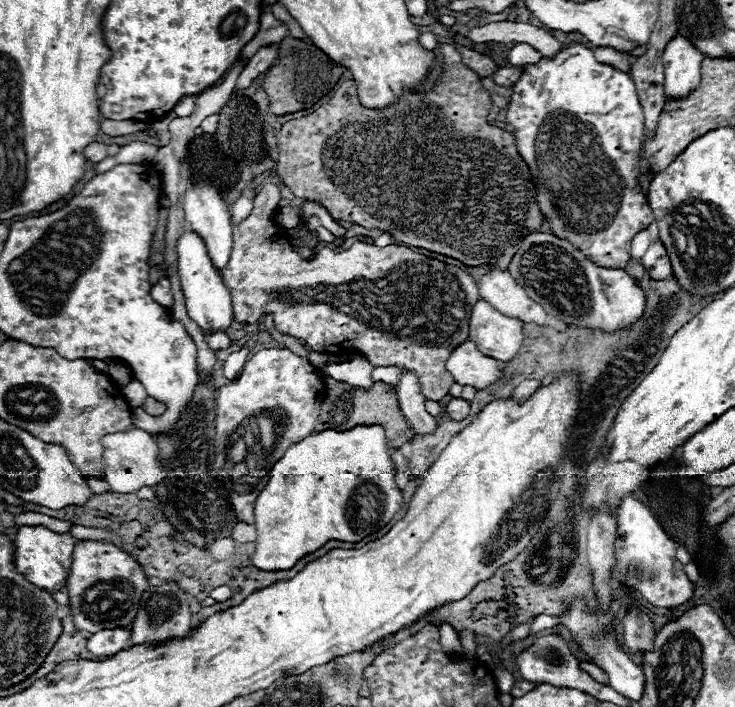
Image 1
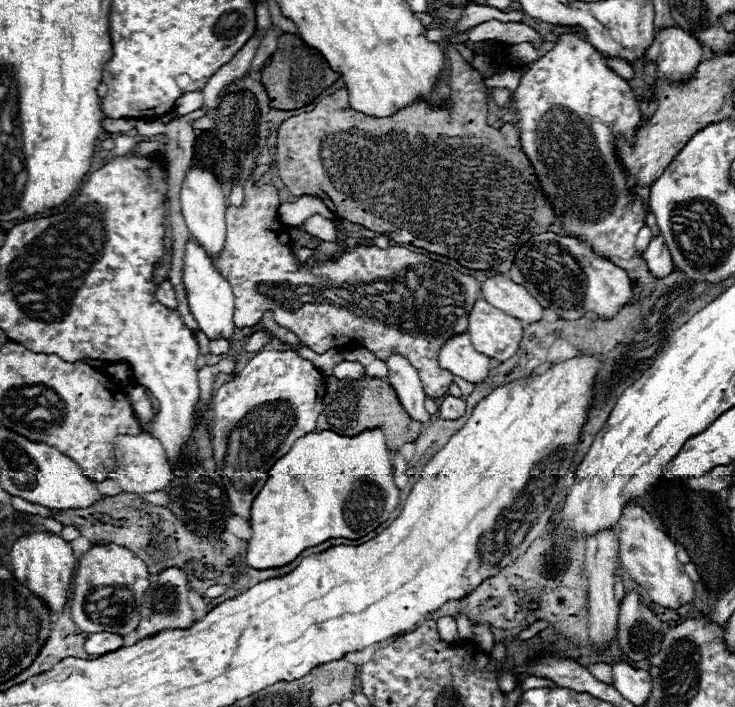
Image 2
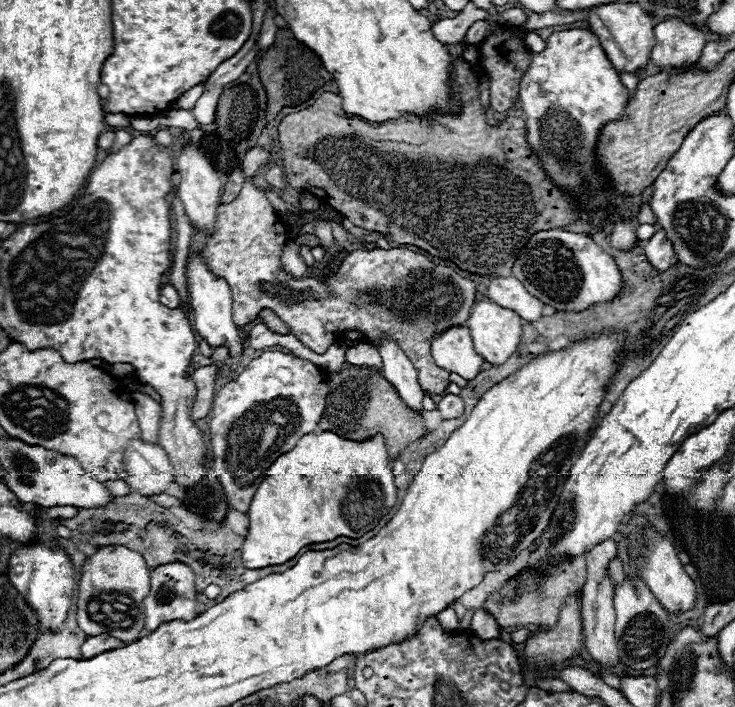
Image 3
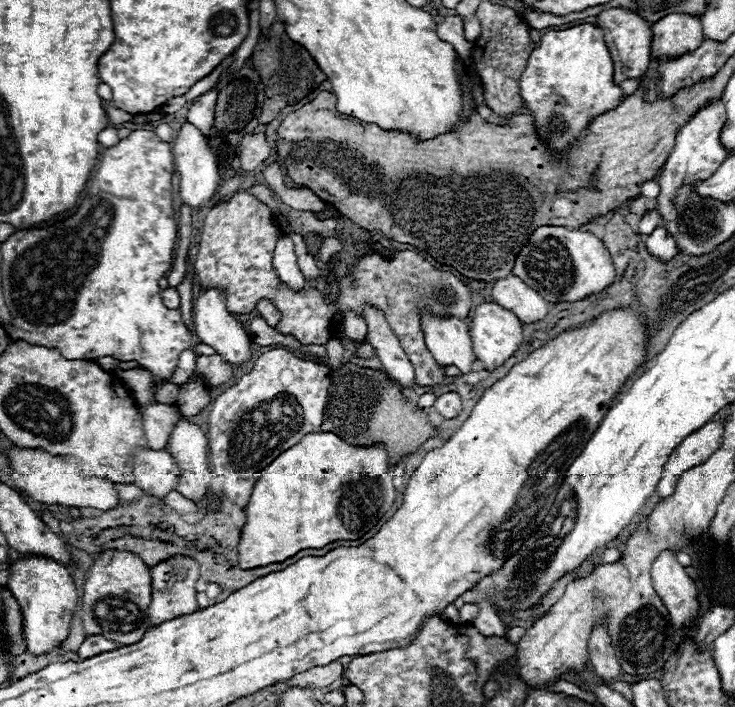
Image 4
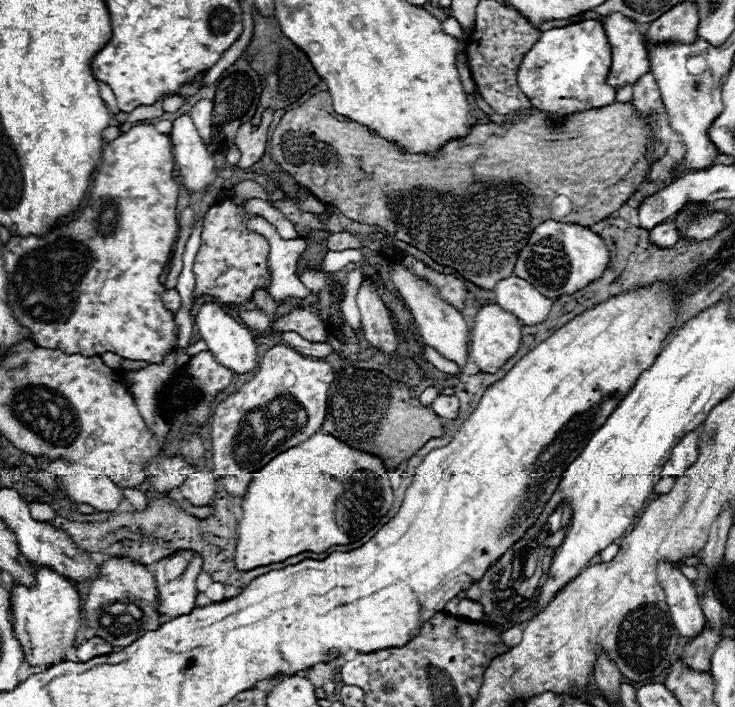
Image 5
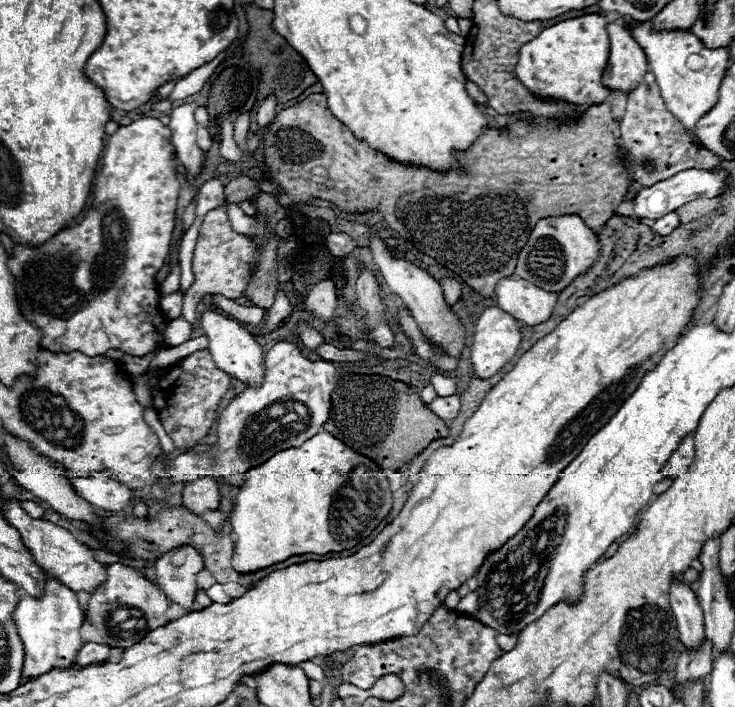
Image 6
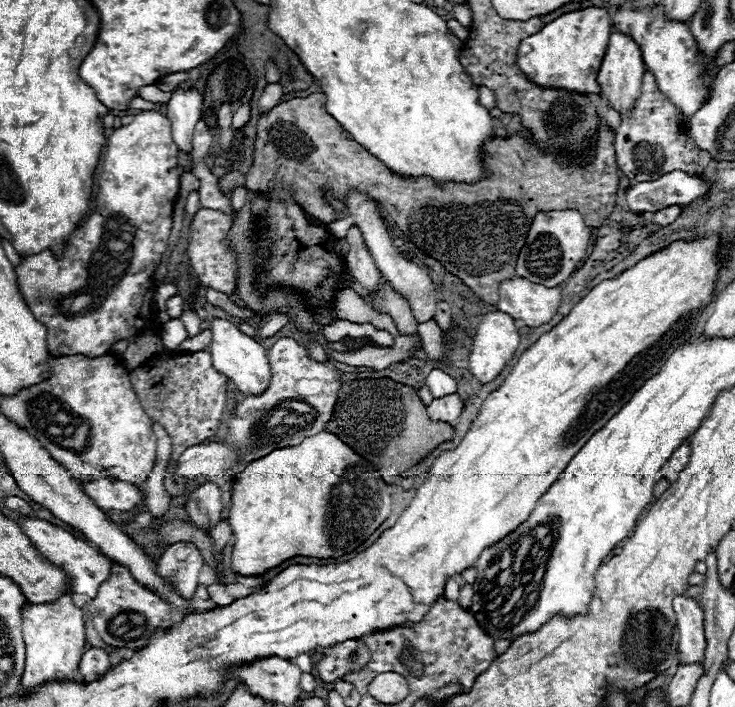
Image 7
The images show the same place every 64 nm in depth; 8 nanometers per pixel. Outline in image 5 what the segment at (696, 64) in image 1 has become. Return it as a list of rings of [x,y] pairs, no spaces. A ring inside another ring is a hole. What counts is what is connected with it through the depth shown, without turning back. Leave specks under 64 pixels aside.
[[[678,4],[658,20],[650,22],[646,36],[652,42],[684,42],[692,44],[698,40],[698,12],[694,4]]]

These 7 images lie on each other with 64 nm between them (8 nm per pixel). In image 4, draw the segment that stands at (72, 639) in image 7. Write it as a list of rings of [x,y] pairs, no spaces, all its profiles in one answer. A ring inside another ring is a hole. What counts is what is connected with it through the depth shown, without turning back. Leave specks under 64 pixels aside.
[[[26,554],[12,562],[8,588],[24,612],[24,642],[30,652],[48,654],[62,644],[62,640],[66,640],[70,620],[78,604],[78,592],[68,566],[46,556]]]

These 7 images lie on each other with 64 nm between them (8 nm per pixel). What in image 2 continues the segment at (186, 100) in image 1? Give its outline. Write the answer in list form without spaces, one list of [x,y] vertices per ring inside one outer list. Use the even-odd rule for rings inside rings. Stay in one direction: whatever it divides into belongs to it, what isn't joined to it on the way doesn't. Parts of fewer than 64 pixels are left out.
[[[188,92],[176,100],[174,112],[176,114],[190,114],[196,108],[200,108],[200,104],[202,104],[202,92]]]

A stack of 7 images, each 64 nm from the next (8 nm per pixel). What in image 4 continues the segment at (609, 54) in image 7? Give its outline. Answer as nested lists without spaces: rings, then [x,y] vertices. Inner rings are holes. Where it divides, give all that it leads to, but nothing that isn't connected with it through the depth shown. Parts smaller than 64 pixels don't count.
[[[626,8],[602,10],[596,16],[596,24],[604,30],[604,42],[614,62],[614,82],[620,84],[626,78],[640,78],[650,66],[650,44],[652,44],[652,24],[640,18],[636,12]]]

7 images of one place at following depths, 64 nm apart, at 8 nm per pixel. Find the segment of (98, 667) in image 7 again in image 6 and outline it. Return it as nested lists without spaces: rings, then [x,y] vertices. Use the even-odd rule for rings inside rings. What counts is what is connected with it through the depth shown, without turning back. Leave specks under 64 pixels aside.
[[[88,642],[80,648],[78,656],[76,656],[76,664],[78,666],[88,666],[88,664],[96,664],[96,662],[104,662],[110,656],[110,646],[108,644],[98,644],[98,642]]]

